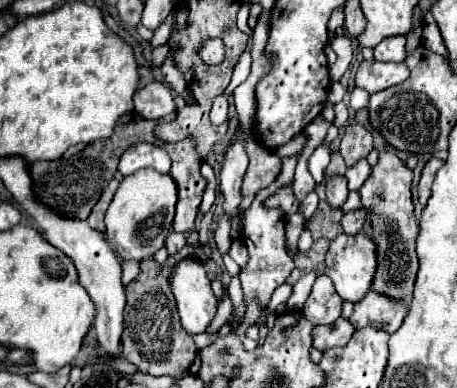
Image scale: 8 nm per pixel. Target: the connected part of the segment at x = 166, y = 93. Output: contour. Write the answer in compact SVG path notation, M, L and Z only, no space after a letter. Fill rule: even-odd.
M151 82L145 88L139 88L133 96L133 102L135 110L147 120L157 120L177 110L173 94L163 82Z

